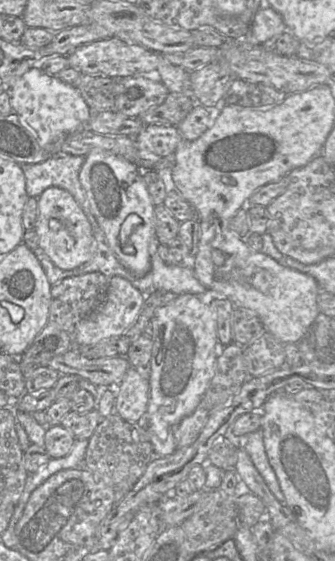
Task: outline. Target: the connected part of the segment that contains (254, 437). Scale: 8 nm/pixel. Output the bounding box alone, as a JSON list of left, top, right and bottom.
[243,429,286,505]

